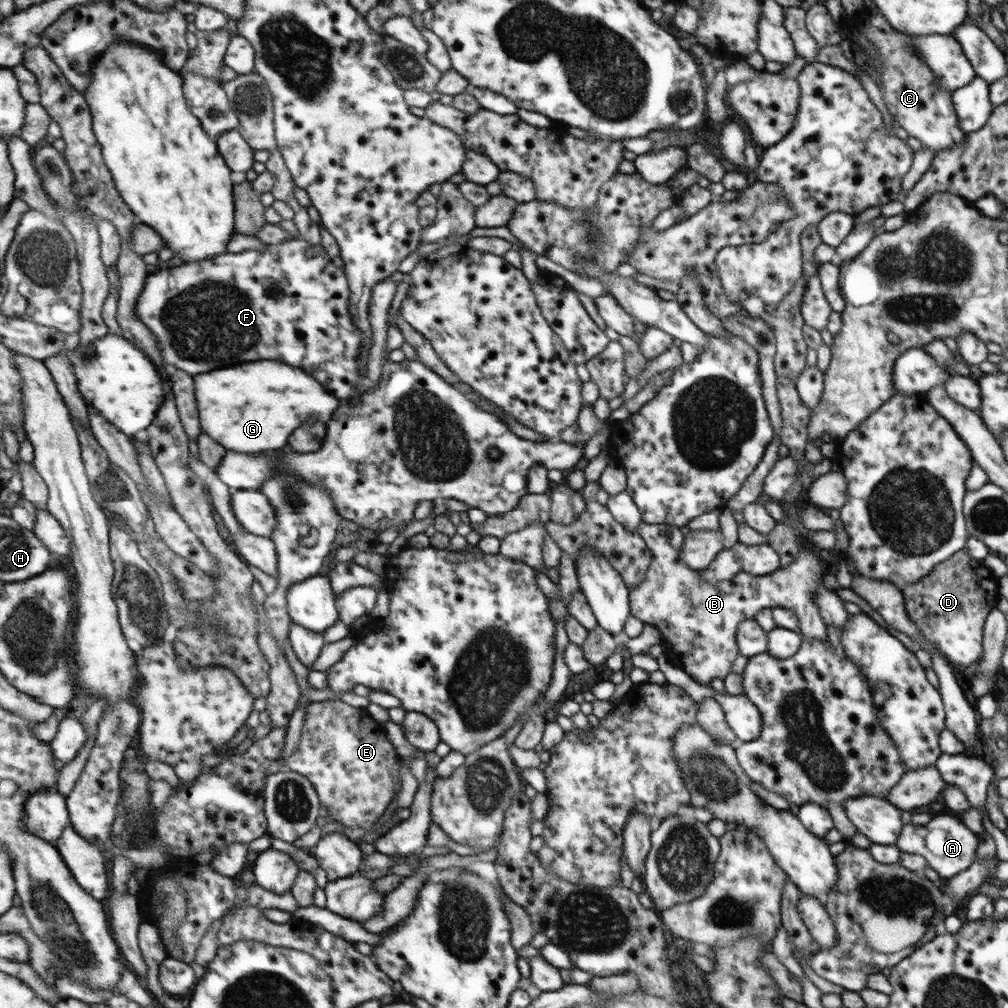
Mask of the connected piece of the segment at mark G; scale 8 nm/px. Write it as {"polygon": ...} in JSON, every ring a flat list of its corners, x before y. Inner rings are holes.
{"polygon":[[260,360,260,364,242,364,238,368,224,368,200,374,196,376,196,392,204,432,234,452,254,452,254,454,262,450,278,450,288,446,290,436,304,422,320,420,320,416,322,422,330,422,334,412,340,410,340,404,344,404,340,398,334,398,334,394,328,392,324,384,312,378,308,372,276,360]]}

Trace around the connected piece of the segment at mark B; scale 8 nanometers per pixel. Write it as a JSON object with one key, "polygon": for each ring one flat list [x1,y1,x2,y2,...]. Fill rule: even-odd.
{"polygon":[[642,520,637,534,645,541,648,550,651,550,651,564,646,570,646,576,638,586,631,588,631,608,633,616,659,628,663,642,670,642,670,649,678,654,678,660,682,669,693,681,698,684,710,684,714,678,724,679,732,673,732,664,739,655,738,630,741,623,754,619,764,608,781,607,792,610,799,616,801,637,812,637,812,639,828,639,827,624,821,616,822,611,817,605,818,588,822,586,824,578,824,560,820,552,812,548,811,542,806,538,800,539,798,555,794,557,794,563,764,576,752,575,740,571,731,579,708,583,700,577,700,572,689,568,686,562,682,561,682,548,684,537,678,527,667,526,666,524,645,524]]}

